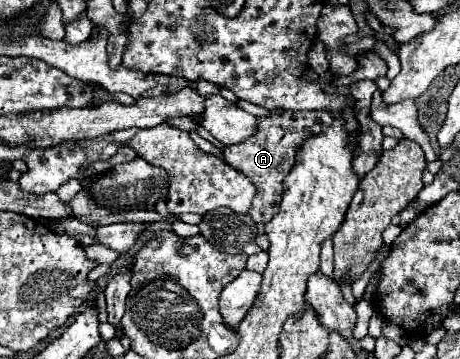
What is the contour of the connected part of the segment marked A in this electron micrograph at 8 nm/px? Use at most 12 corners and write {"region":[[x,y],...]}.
{"region":[[273,109],[255,135],[221,149],[257,189],[255,223],[279,211],[297,147],[329,111]]}

